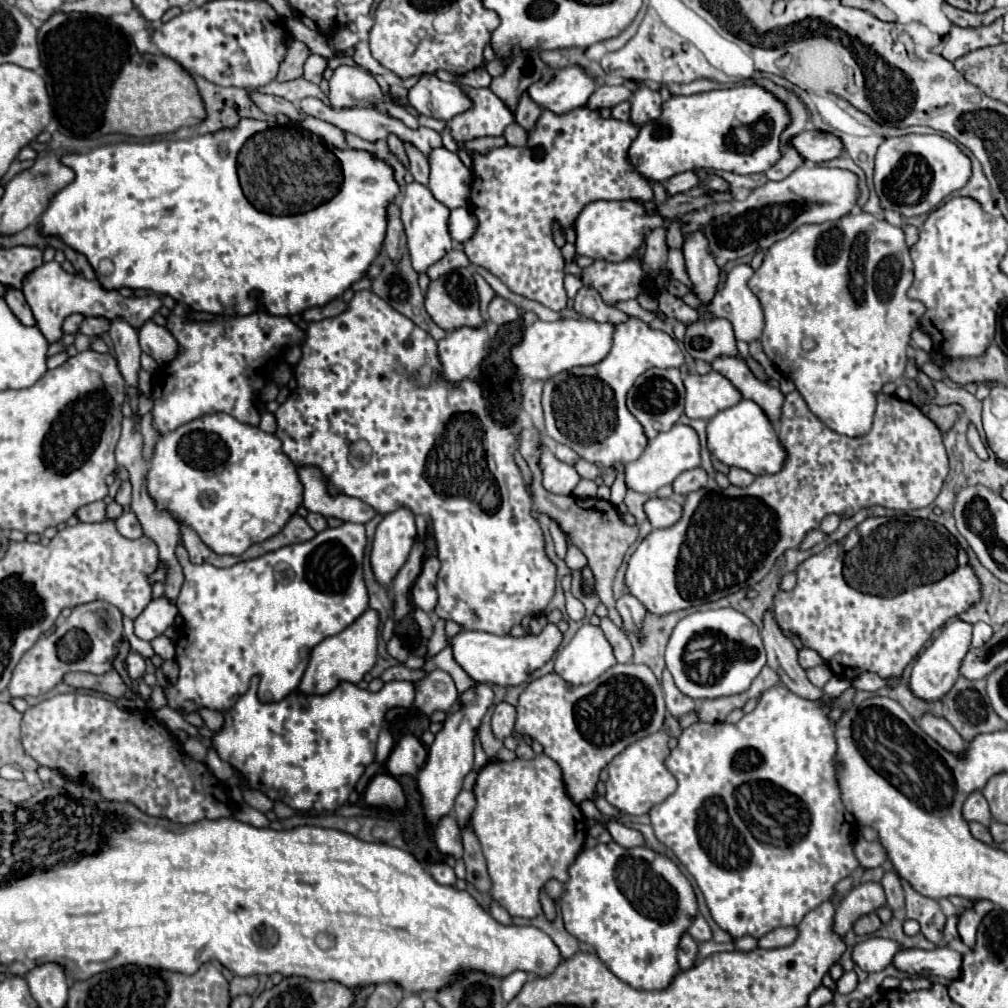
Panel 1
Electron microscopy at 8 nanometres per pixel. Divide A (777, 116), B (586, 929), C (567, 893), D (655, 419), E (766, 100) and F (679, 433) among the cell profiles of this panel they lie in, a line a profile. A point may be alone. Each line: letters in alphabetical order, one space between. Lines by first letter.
A E
B C
D
F

